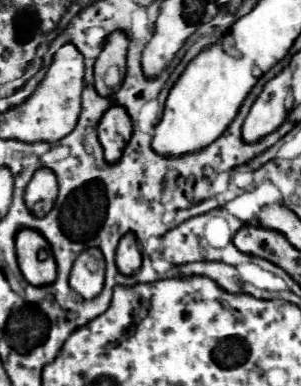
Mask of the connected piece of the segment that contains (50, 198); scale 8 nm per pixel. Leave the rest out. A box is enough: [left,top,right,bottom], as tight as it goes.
[25,169,57,217]

